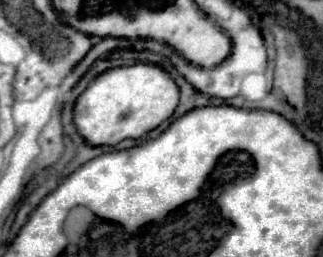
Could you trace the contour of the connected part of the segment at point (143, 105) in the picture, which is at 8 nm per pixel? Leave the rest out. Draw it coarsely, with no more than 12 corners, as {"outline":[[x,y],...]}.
{"outline":[[157,64],[99,74],[73,122],[93,146],[155,130],[179,88]]}

